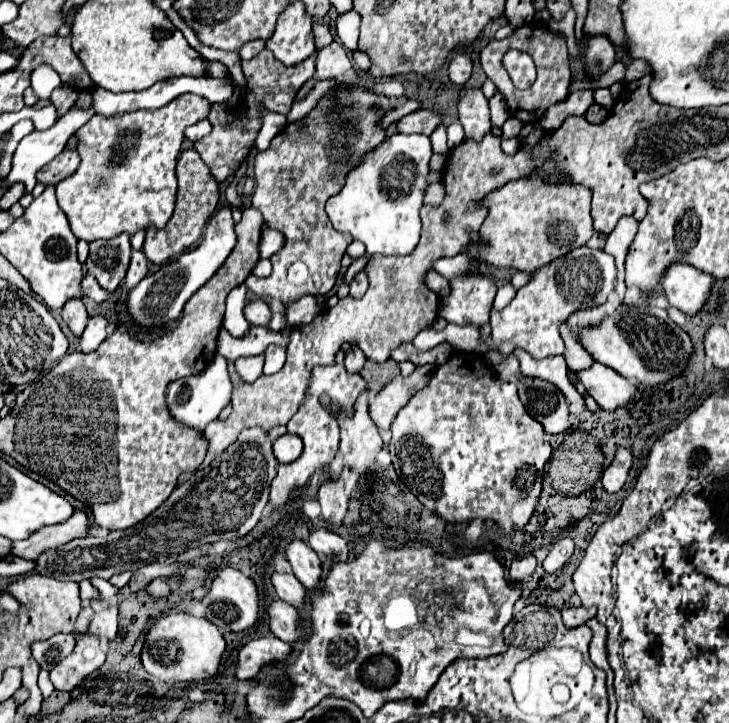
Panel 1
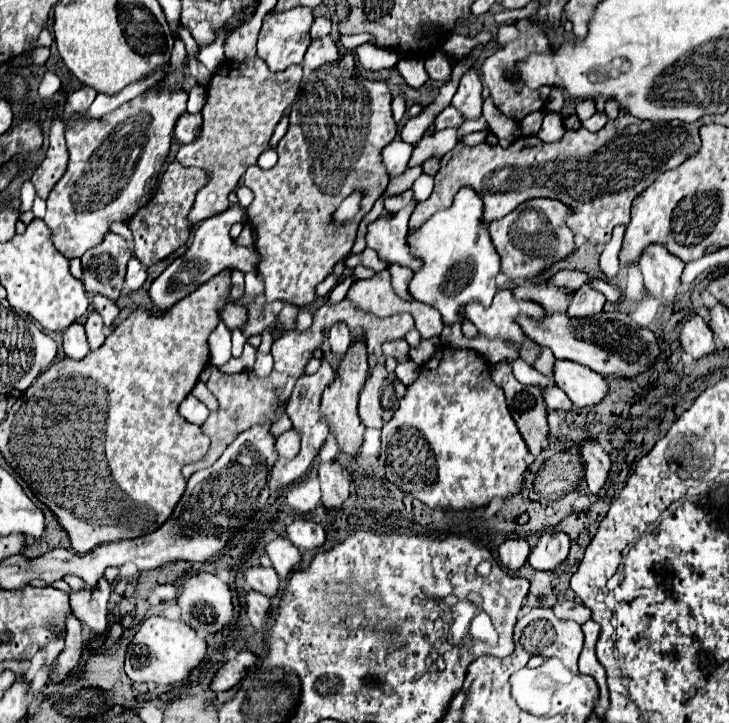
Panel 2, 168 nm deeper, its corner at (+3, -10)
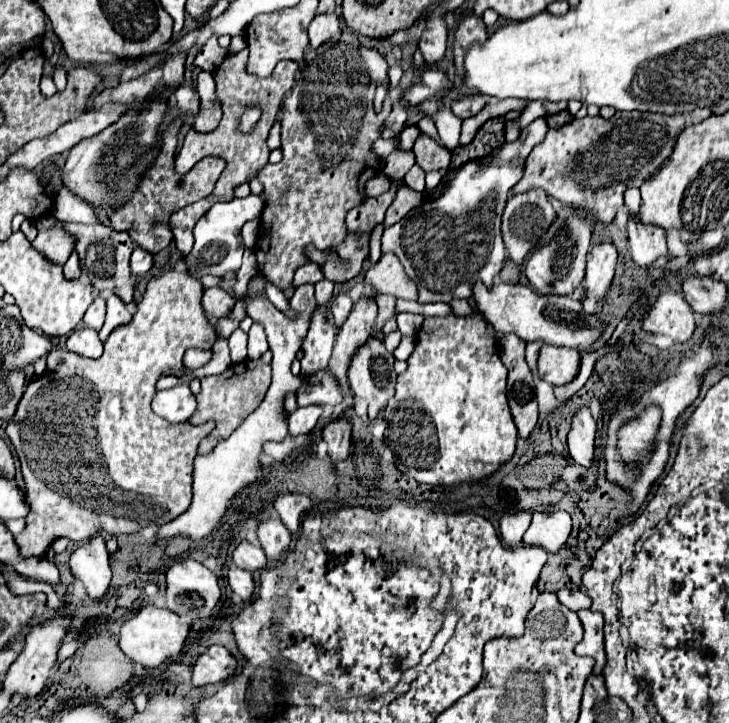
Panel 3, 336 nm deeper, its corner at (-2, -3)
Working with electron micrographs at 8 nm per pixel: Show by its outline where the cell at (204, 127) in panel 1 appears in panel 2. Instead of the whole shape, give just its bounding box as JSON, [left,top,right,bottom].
[174,112,202,144]

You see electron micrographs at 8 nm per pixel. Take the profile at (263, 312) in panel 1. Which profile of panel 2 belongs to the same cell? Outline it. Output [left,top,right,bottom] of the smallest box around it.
[220,302,246,328]

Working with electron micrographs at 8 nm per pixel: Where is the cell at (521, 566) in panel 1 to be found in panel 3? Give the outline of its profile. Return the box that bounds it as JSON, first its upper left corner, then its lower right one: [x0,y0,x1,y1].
[501,513,531,547]

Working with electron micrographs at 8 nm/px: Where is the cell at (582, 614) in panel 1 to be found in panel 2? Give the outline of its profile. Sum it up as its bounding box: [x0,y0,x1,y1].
[554,602,590,624]

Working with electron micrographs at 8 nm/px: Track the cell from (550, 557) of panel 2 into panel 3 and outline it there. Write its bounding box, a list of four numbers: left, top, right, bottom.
[523,511,571,553]

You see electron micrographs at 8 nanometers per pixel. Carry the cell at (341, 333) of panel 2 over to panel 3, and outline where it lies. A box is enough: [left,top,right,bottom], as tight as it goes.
[331,293,353,325]

